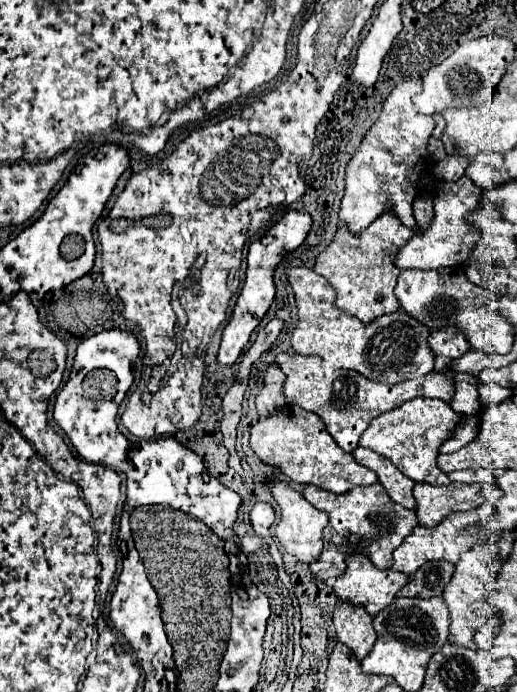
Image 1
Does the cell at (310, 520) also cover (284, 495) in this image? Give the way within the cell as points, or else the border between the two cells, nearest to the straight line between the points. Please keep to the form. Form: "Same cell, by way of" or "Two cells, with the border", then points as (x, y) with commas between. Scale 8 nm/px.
Same cell, by way of (293, 510)

